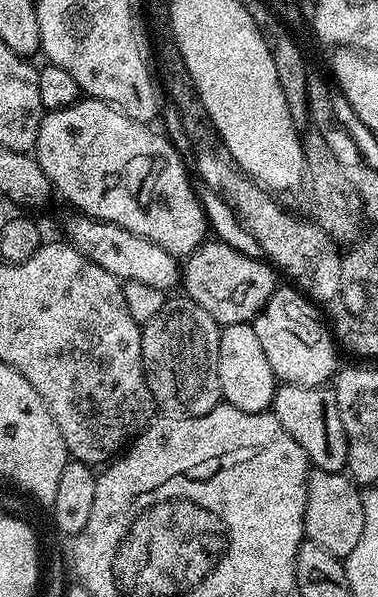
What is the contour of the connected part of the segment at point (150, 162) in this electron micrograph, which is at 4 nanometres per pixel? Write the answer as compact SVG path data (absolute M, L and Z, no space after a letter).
M82 97L74 105L70 105L66 109L58 109L57 111L49 111L45 114L44 120L40 123L38 129L38 141L34 148L36 159L42 165L42 169L46 173L46 177L52 183L55 194L60 195L68 203L73 203L75 210L81 215L89 215L91 219L101 219L104 223L113 223L122 229L126 229L130 233L138 233L138 237L146 237L146 241L154 241L154 245L162 245L162 249L166 249L166 253L177 257L187 257L191 251L198 249L200 244L209 238L210 228L208 219L204 215L203 205L197 195L197 188L192 187L192 183L188 180L188 171L184 168L184 163L180 160L180 155L176 152L176 147L164 135L159 135L147 123L139 123L130 117L126 117L116 108L103 103L101 99L93 99L91 97Z

